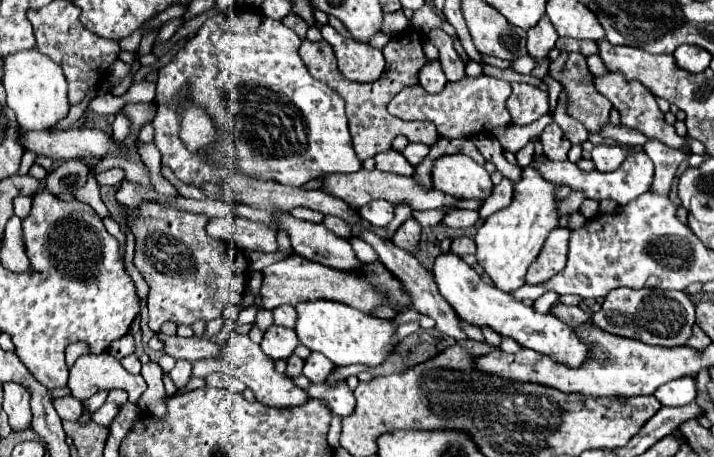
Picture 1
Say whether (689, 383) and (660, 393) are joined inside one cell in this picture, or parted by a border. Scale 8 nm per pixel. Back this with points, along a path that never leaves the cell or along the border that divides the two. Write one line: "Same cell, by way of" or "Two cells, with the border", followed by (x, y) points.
Same cell, by way of (677, 394)

